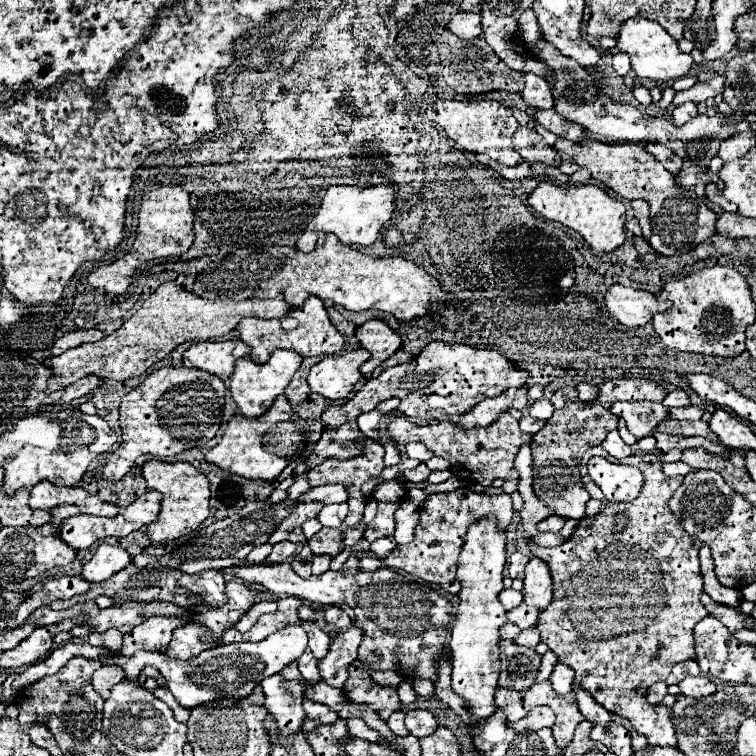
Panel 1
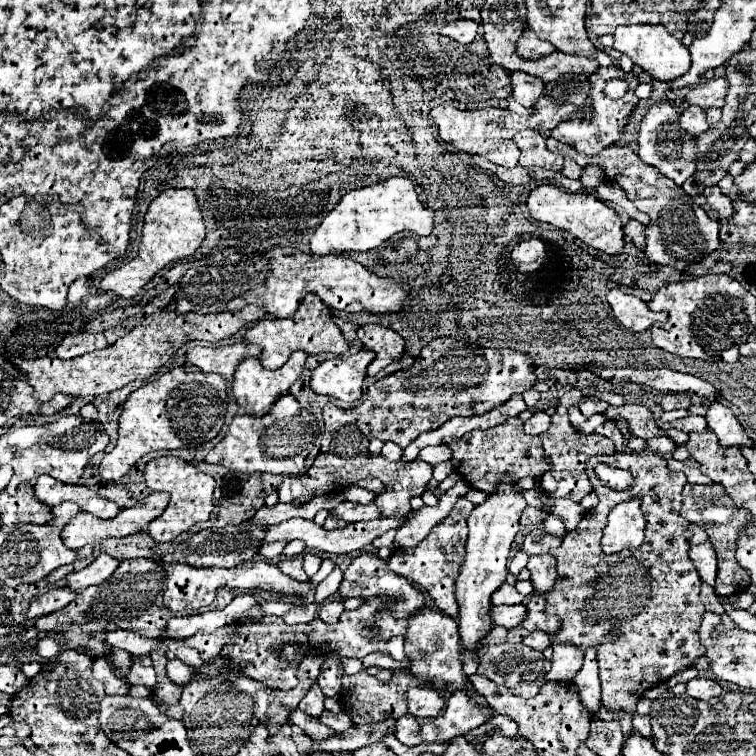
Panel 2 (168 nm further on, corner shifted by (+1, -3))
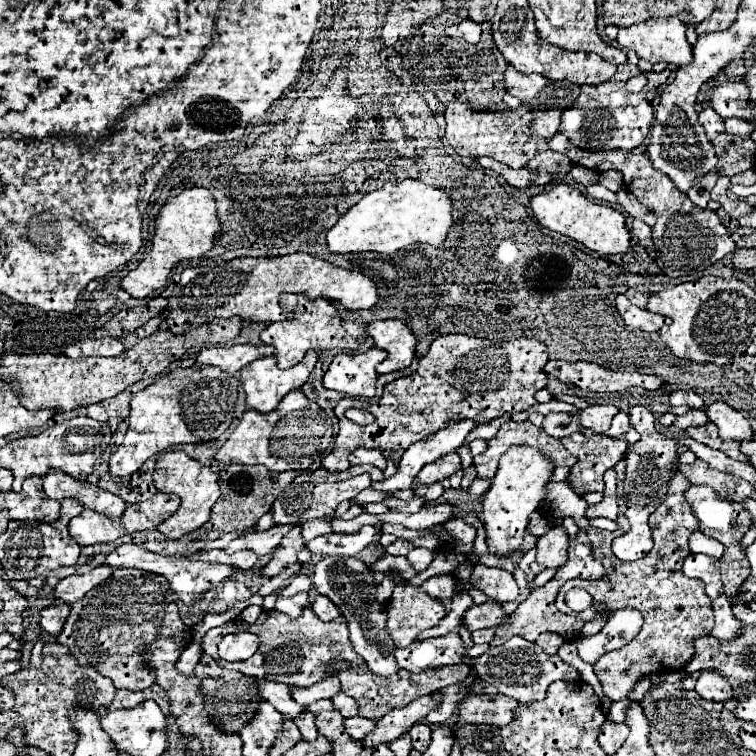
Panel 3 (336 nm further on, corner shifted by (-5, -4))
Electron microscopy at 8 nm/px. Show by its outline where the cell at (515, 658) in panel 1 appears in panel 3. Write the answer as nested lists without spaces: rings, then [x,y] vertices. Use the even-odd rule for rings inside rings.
[[[511,638],[503,642],[501,646],[489,648],[483,656],[473,658],[471,674],[463,684],[447,686],[443,688],[443,704],[439,708],[433,708],[425,718],[429,724],[443,724],[451,714],[453,706],[459,704],[465,696],[465,692],[475,692],[475,694],[505,694],[509,698],[519,700],[521,704],[531,704],[535,700],[543,700],[549,684],[557,680],[579,680],[579,672],[567,666],[561,658],[545,654],[535,642],[527,642],[523,638]]]

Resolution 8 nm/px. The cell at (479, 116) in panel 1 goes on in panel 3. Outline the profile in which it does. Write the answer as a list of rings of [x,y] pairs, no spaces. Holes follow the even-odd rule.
[[[453,102],[445,110],[445,120],[447,120],[447,130],[445,138],[453,146],[453,150],[459,156],[469,156],[469,158],[479,158],[479,156],[489,156],[497,162],[507,164],[509,168],[523,168],[527,162],[523,162],[523,144],[531,136],[545,136],[551,138],[557,132],[561,110],[549,108],[545,110],[545,120],[539,116],[539,112],[531,110],[501,110],[501,112],[473,112],[461,102]]]

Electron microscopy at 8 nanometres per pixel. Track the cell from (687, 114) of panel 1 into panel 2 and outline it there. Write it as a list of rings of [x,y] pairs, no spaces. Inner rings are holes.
[[[691,105],[683,111],[681,115],[681,127],[685,127],[685,131],[689,131],[691,135],[701,135],[705,131],[709,131],[709,125],[705,121],[705,109]]]

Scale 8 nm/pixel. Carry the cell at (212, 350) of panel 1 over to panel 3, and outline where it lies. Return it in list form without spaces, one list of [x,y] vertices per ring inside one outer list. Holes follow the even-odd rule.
[[[235,344],[227,348],[211,346],[211,348],[203,348],[197,354],[197,362],[217,366],[229,374],[237,374],[243,366],[263,356],[273,356],[273,346],[265,346],[265,344],[259,344],[259,348],[253,344]]]

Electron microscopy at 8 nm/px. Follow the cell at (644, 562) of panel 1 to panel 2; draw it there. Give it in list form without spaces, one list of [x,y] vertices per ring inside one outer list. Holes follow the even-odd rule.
[[[613,453],[613,455],[599,455],[591,457],[587,465],[587,473],[595,469],[595,465],[607,463],[607,465],[617,465],[619,469],[629,471],[635,477],[635,483],[629,491],[613,491],[607,485],[601,485],[599,479],[591,481],[593,491],[599,495],[599,505],[593,507],[591,511],[585,513],[577,529],[565,535],[563,543],[553,549],[551,553],[557,559],[557,583],[547,595],[547,613],[557,615],[563,621],[561,631],[553,637],[557,641],[569,641],[581,649],[587,647],[597,647],[597,661],[599,661],[599,677],[601,677],[601,703],[607,709],[623,709],[633,713],[633,729],[641,731],[641,735],[649,737],[649,719],[641,717],[635,711],[637,701],[641,695],[651,689],[657,683],[667,681],[679,671],[685,671],[693,665],[697,657],[705,655],[705,647],[699,641],[699,627],[703,621],[705,607],[699,599],[699,587],[701,587],[701,577],[695,569],[695,565],[689,559],[689,547],[697,543],[707,541],[705,529],[699,525],[689,523],[681,515],[681,489],[687,483],[687,477],[681,475],[679,471],[669,471],[667,469],[667,459],[655,453]],[[635,495],[643,497],[643,513],[647,528],[645,528],[645,541],[635,553],[621,553],[621,555],[605,555],[601,551],[601,535],[607,525],[607,516],[611,509]],[[609,631],[619,631],[615,639],[609,637]]]

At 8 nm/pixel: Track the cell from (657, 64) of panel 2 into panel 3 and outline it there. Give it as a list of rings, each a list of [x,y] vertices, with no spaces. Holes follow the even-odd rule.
[[[651,18],[641,24],[633,24],[629,28],[619,28],[617,42],[625,50],[633,50],[639,58],[645,58],[649,62],[667,62],[673,66],[687,66],[693,62],[691,44],[685,38],[685,24],[677,18]]]

